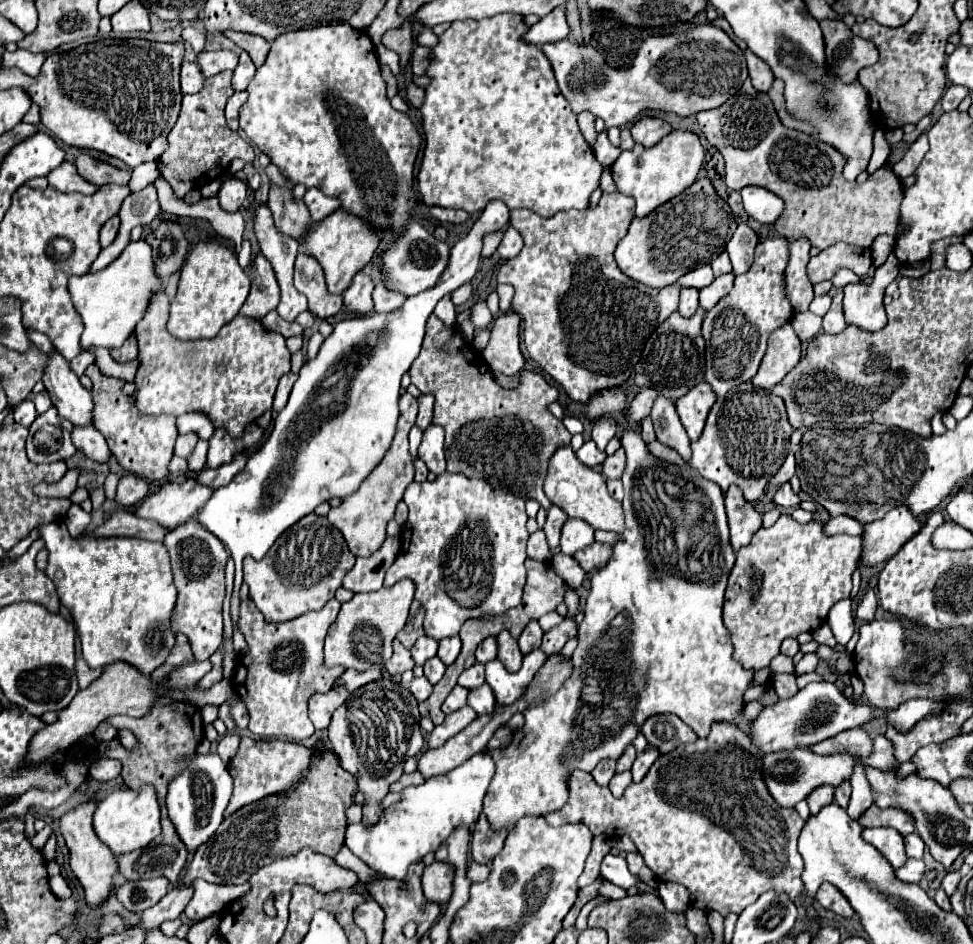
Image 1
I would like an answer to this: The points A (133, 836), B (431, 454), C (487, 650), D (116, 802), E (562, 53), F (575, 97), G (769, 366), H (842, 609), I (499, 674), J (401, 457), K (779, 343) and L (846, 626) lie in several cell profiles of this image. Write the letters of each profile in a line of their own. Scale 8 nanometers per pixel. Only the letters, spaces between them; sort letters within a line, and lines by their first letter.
A D
B
C
E F
G K
H L
I
J

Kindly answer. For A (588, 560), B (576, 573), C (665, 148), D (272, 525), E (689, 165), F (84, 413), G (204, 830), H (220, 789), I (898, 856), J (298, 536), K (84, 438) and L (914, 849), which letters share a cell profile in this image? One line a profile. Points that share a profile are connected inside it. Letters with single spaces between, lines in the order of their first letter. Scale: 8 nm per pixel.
A
B
C E
D
F
G H
I
J
K
L

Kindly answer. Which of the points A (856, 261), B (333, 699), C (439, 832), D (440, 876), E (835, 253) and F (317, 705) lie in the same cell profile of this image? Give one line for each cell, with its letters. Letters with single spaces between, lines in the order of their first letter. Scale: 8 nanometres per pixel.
A E
B F
C
D

